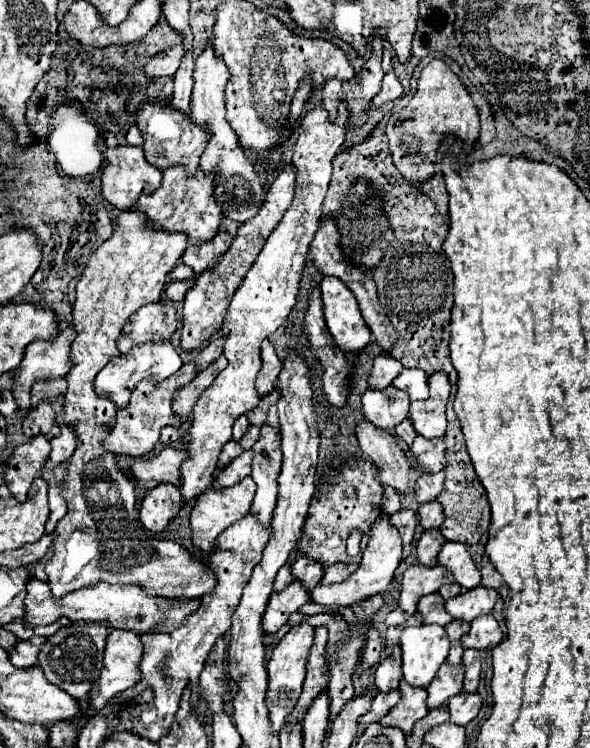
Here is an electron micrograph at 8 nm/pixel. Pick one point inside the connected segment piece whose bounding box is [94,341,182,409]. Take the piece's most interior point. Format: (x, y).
(115, 382)

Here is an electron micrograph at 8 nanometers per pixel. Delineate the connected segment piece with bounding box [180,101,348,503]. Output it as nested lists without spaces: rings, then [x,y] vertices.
[[[342,101],[338,107],[338,117],[330,121],[326,109],[316,105],[304,113],[300,125],[296,129],[298,139],[294,143],[292,163],[296,165],[296,193],[294,201],[276,225],[276,229],[266,239],[260,255],[256,257],[250,271],[244,275],[240,287],[236,289],[228,313],[222,323],[222,331],[228,335],[224,343],[224,357],[228,359],[228,367],[218,373],[212,385],[202,391],[196,405],[192,407],[192,425],[188,429],[186,459],[180,469],[180,491],[184,503],[194,501],[206,489],[212,487],[218,455],[222,445],[232,439],[232,423],[238,415],[254,409],[260,401],[260,395],[254,387],[258,369],[260,369],[260,343],[270,337],[288,317],[296,303],[302,269],[308,255],[308,245],[320,225],[322,217],[322,201],[328,191],[330,175],[332,175],[332,159],[340,151],[348,125],[348,105]]]

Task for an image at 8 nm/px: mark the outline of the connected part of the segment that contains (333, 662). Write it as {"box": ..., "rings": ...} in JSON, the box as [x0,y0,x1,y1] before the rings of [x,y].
{"box":[310,613,364,721],"rings":[[[320,613],[310,617],[310,625],[326,625],[328,627],[328,643],[326,643],[326,673],[328,673],[328,693],[330,693],[330,707],[332,715],[330,721],[334,719],[334,713],[342,709],[342,705],[354,697],[354,685],[352,685],[352,675],[364,645],[364,635],[358,635],[358,631],[350,631],[346,619],[332,619],[332,613]]]}

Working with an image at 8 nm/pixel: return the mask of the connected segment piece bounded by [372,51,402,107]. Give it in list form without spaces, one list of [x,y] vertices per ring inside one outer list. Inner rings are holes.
[[[384,51],[384,63],[382,63],[382,67],[384,67],[382,89],[372,99],[376,107],[380,107],[380,105],[384,105],[384,103],[388,103],[388,101],[392,101],[392,99],[396,99],[396,97],[402,95],[402,85],[400,85],[398,77],[396,77],[396,73],[392,69],[392,59],[390,59],[390,53],[388,51]]]

